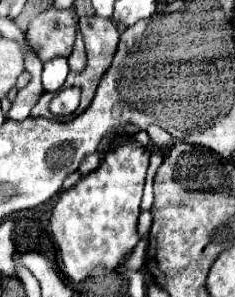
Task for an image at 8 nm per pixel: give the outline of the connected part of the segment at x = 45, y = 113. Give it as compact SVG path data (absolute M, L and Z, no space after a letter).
M45 92L45 94L39 98L39 102L35 104L31 116L35 116L35 118L47 118L47 120L61 120L61 118L57 118L57 116L53 116L53 114L49 112L49 102L51 102L51 98L53 98L53 94L51 94L51 92Z

